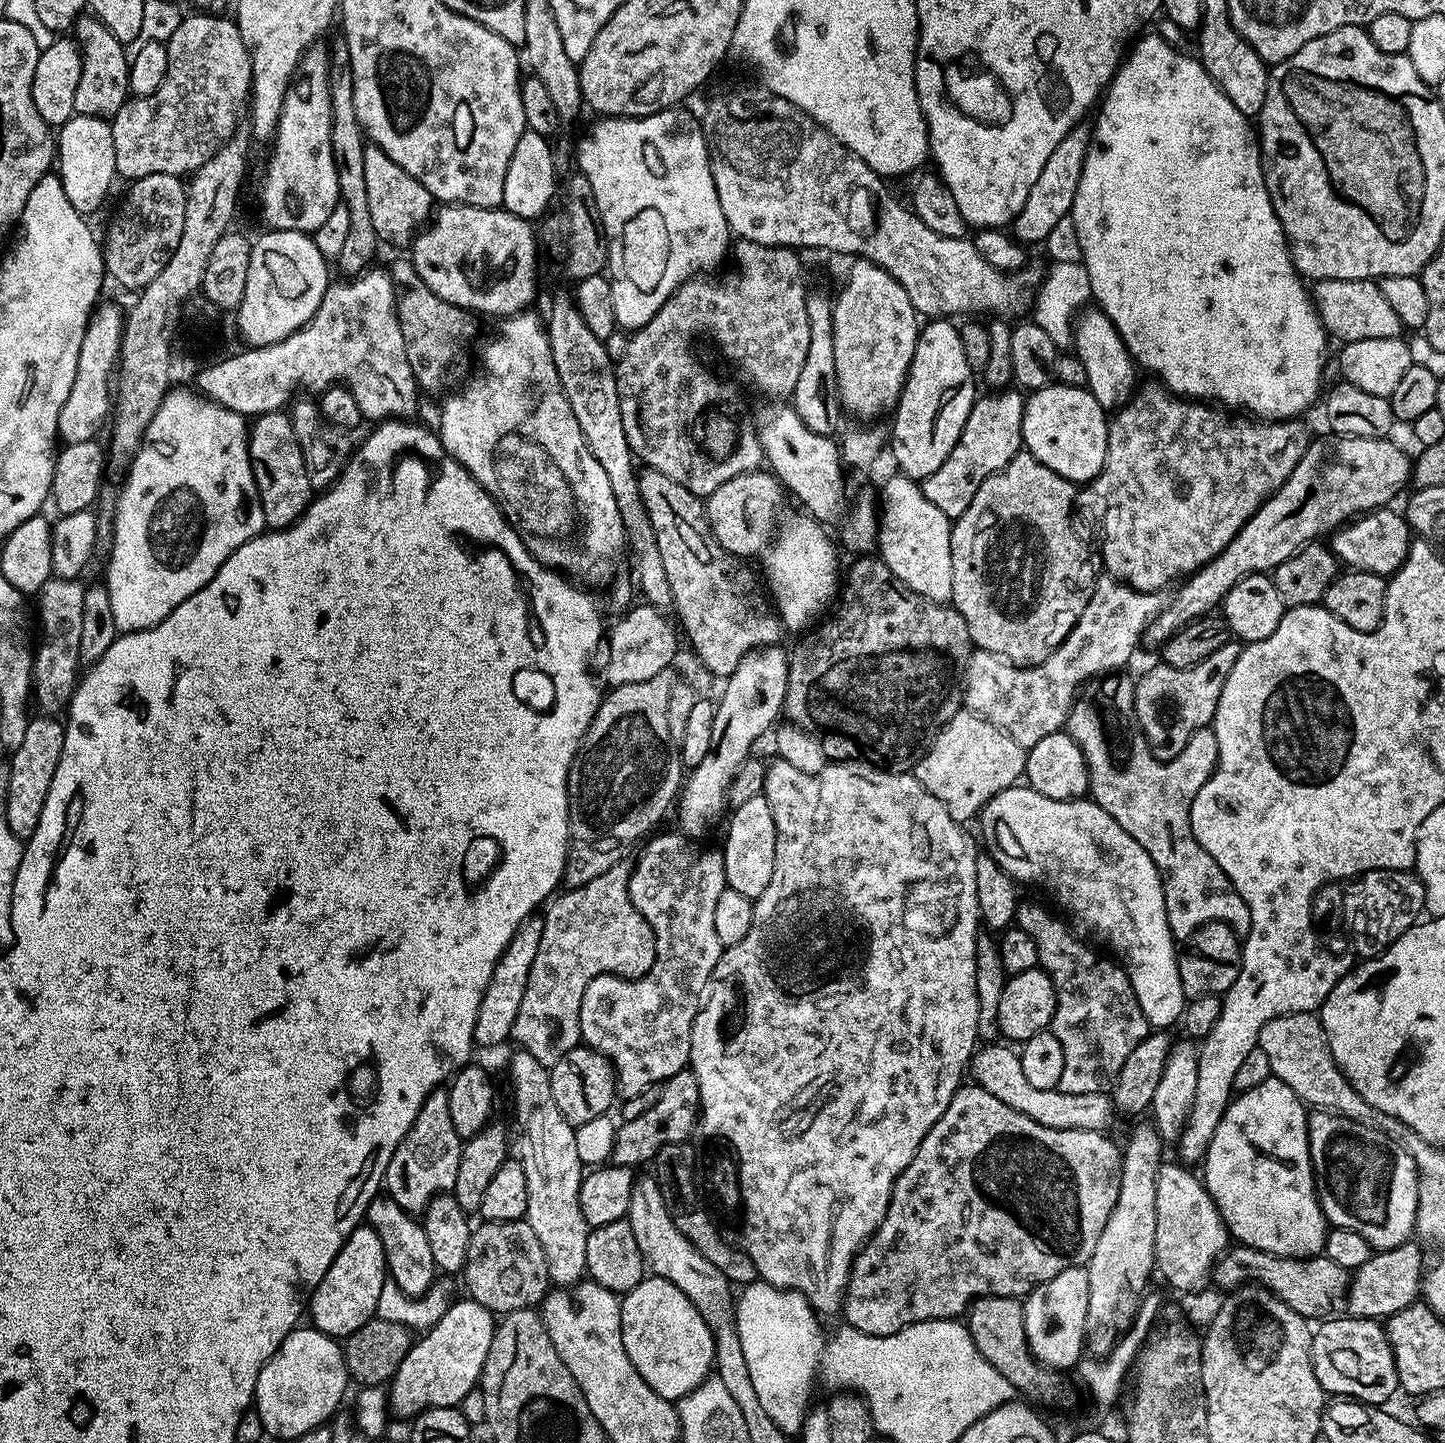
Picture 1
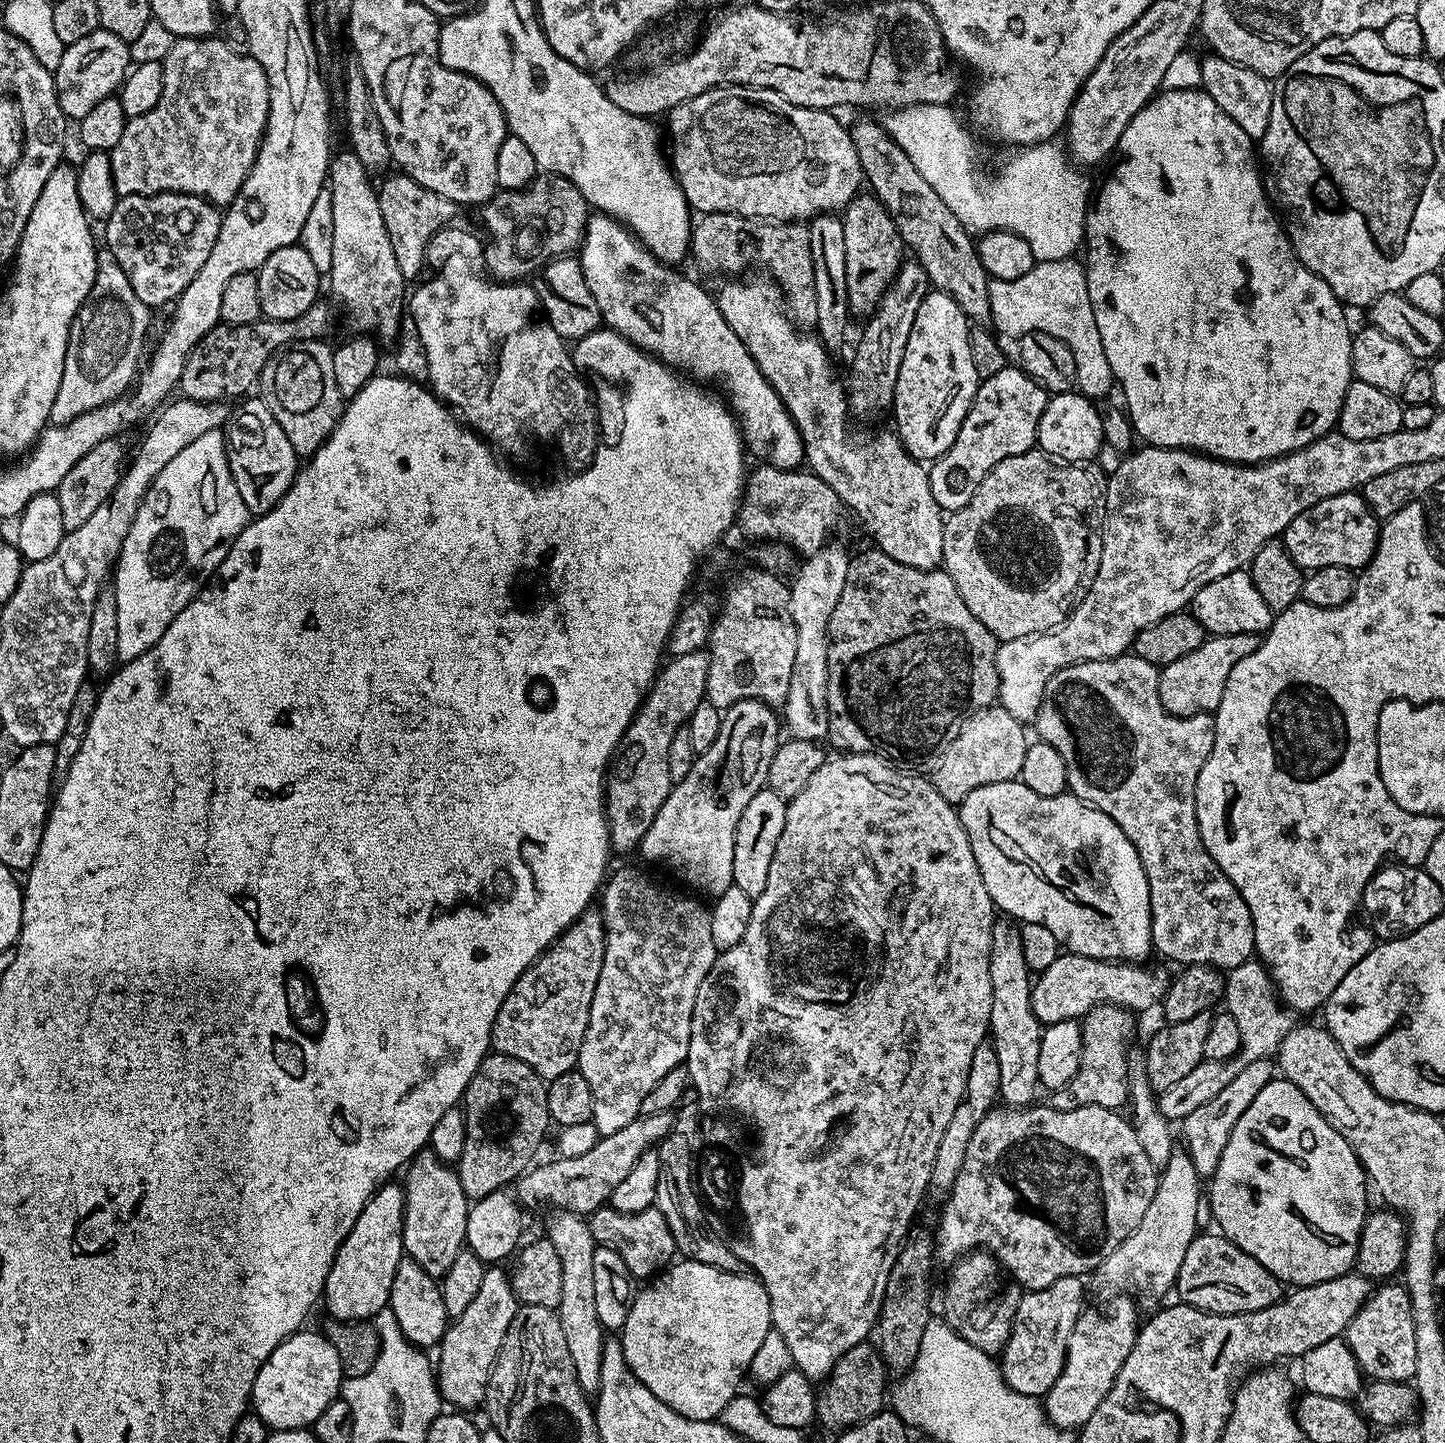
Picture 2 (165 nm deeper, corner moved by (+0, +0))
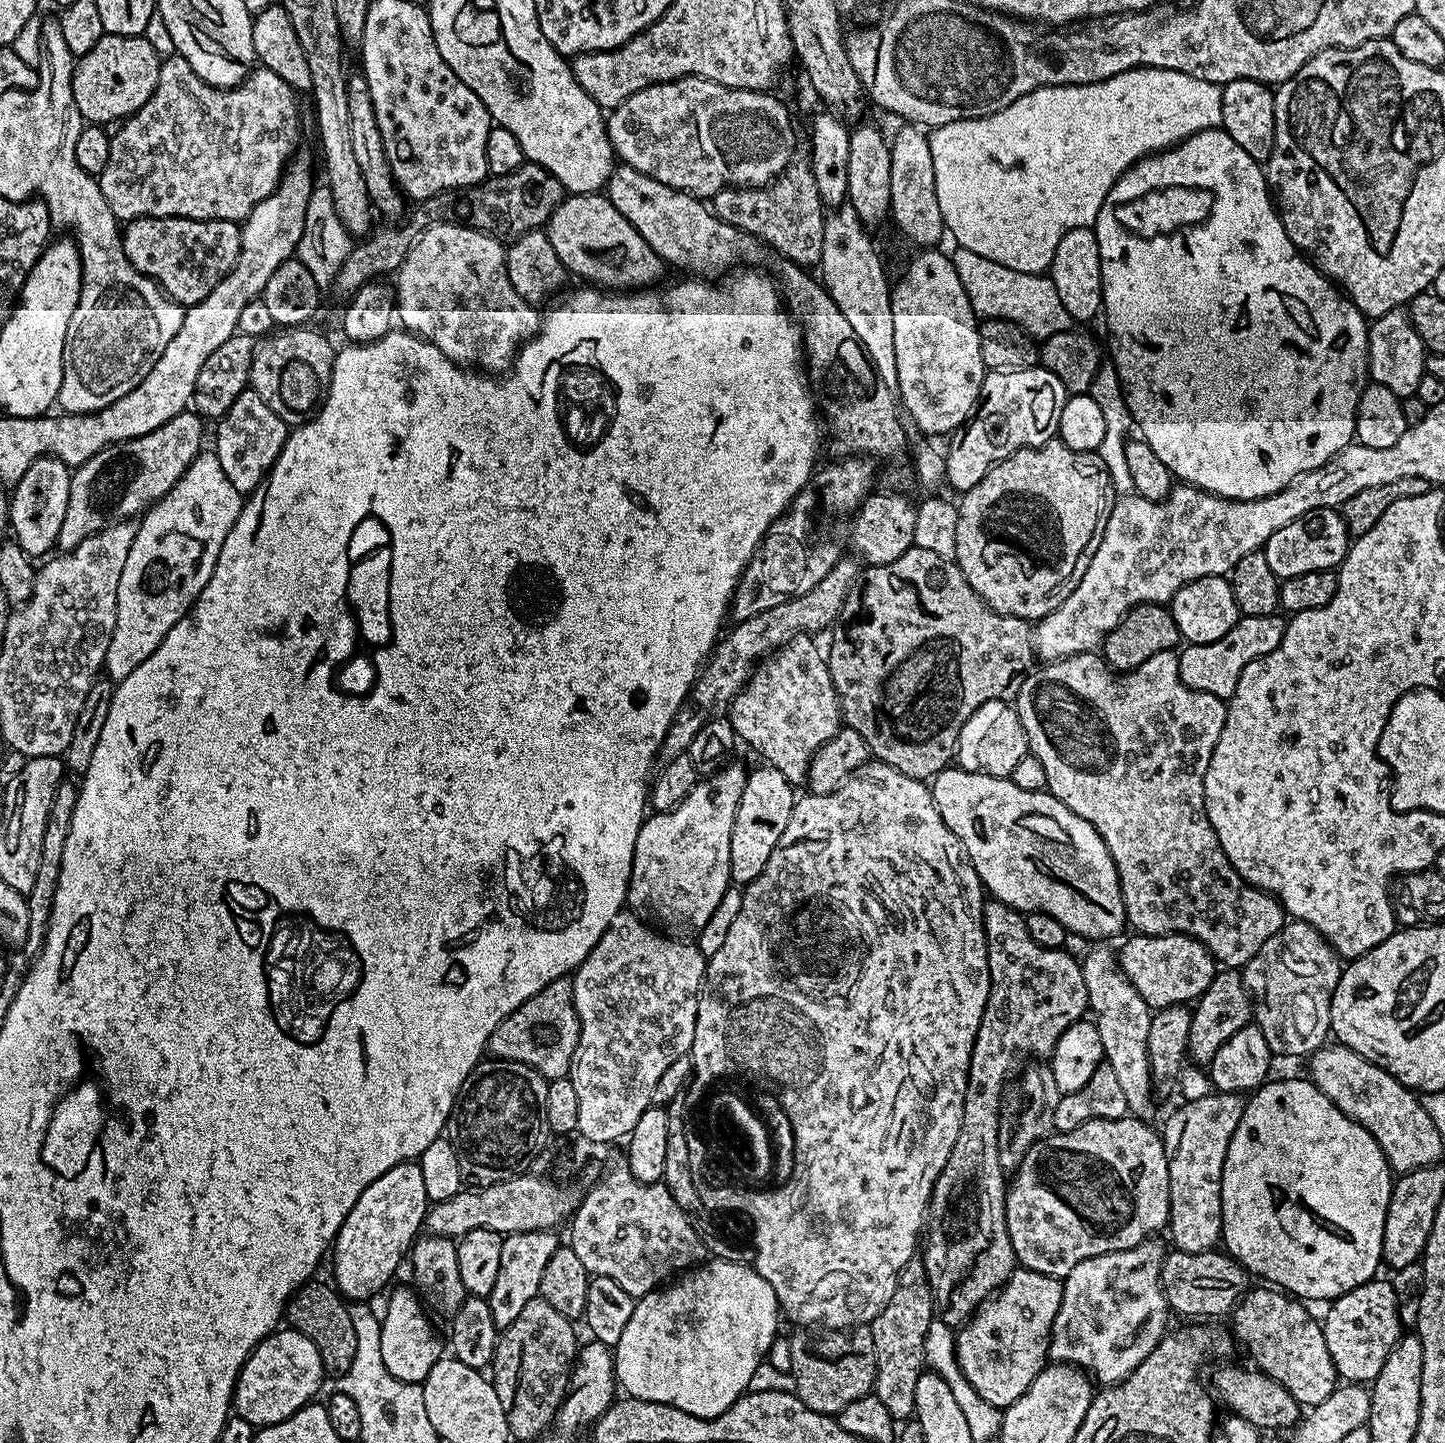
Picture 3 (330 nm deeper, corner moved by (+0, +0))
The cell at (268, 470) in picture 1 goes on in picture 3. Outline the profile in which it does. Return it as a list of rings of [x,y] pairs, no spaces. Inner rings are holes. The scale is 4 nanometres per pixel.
[[[246,390],[238,394],[215,428],[214,451],[218,462],[222,462],[222,470],[226,470],[226,478],[230,478],[230,486],[242,494],[251,494],[264,481],[282,446],[288,441],[289,425],[284,424],[282,418],[278,418],[278,414],[274,414],[274,410],[270,410],[270,406],[266,406],[256,392]]]

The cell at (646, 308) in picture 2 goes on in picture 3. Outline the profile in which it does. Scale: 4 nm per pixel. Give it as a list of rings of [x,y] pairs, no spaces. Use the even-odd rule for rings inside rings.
[[[582,192],[579,194],[565,195],[564,201],[554,210],[554,214],[548,220],[546,231],[550,242],[554,245],[554,251],[558,254],[558,258],[562,258],[562,266],[568,269],[573,277],[581,276],[581,281],[587,282],[592,286],[599,286],[604,290],[647,290],[657,283],[656,280],[666,271],[666,265],[661,256],[654,254],[654,250],[650,250],[650,242],[646,242],[646,238],[642,238],[642,234],[638,234],[638,230],[634,230],[634,226],[630,222],[626,222],[626,218],[622,218],[622,214],[618,214],[618,210],[614,210],[614,202],[608,200],[607,195],[597,194],[595,192]]]

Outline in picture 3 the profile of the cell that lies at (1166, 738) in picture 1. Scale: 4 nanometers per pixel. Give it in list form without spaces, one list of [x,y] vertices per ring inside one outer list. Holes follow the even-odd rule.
[[[1283,615],[1241,616],[1239,622],[1218,642],[1209,644],[1188,644],[1185,652],[1179,653],[1178,674],[1190,690],[1214,694],[1225,702],[1231,700],[1234,690],[1238,690],[1238,678],[1251,660],[1270,654],[1282,642],[1286,620]]]

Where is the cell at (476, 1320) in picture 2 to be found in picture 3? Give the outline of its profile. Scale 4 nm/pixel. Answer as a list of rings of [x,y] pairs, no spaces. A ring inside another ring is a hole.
[[[552,1230],[542,1232],[513,1232],[504,1236],[502,1246],[502,1266],[498,1270],[498,1279],[494,1282],[494,1290],[486,1297],[490,1310],[494,1314],[497,1329],[503,1330],[522,1314],[526,1302],[537,1299],[540,1294],[542,1274],[546,1270],[546,1262],[558,1247],[557,1233]]]

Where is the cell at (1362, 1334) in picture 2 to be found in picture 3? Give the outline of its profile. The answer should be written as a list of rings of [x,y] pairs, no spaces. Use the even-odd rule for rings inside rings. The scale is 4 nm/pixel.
[[[1373,1278],[1362,1286],[1342,1294],[1339,1298],[1327,1305],[1328,1313],[1322,1316],[1322,1327],[1326,1338],[1326,1350],[1330,1350],[1330,1358],[1336,1367],[1336,1375],[1341,1381],[1349,1384],[1367,1385],[1378,1378],[1378,1370],[1386,1363],[1386,1354],[1394,1350],[1399,1342],[1402,1329],[1400,1329],[1400,1304],[1396,1301],[1396,1292],[1381,1278]]]

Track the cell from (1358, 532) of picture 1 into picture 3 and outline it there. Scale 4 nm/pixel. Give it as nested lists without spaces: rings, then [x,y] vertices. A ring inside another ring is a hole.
[[[1319,508],[1290,522],[1290,526],[1282,526],[1282,530],[1270,534],[1262,551],[1270,570],[1285,580],[1298,574],[1310,574],[1310,570],[1339,569],[1349,547],[1350,533],[1343,515],[1335,508]]]

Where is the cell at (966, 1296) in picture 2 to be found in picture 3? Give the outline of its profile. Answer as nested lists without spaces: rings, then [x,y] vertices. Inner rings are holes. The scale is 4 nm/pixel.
[[[989,899],[984,906],[984,933],[990,966],[990,994],[974,1038],[974,1050],[970,1054],[958,1142],[954,1142],[954,1150],[950,1150],[950,1158],[946,1158],[946,1166],[942,1166],[942,1174],[938,1174],[932,1187],[932,1196],[928,1199],[926,1235],[922,1240],[922,1259],[932,1291],[932,1307],[935,1315],[949,1326],[967,1322],[1018,1267],[1006,1226],[1006,1170],[1000,1165],[998,1150],[1000,1101],[1004,1099],[1006,1085],[1023,1069],[1029,1058],[1051,1057],[1058,1038],[1062,1038],[1064,1031],[1089,1011],[1081,961],[1077,957],[1075,960],[1064,948],[1038,946],[1038,942],[1030,938],[1030,930],[1026,930],[1024,916],[1015,908],[998,899]]]

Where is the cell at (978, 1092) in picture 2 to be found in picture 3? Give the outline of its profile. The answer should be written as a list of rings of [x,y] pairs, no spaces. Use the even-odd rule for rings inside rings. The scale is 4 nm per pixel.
[[[914,1258],[896,1276],[894,1294],[890,1302],[872,1321],[870,1327],[874,1338],[876,1355],[876,1386],[874,1395],[882,1398],[886,1410],[890,1410],[893,1420],[903,1422],[916,1411],[914,1406],[914,1386],[925,1367],[924,1347],[930,1322],[934,1318],[932,1291],[924,1261]]]

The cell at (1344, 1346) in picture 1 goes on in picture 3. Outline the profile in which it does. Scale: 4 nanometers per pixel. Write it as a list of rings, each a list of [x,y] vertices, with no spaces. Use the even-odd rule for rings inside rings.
[[[1253,1287],[1245,1292],[1230,1313],[1232,1328],[1236,1331],[1241,1346],[1248,1348],[1248,1356],[1253,1360],[1251,1363],[1259,1371],[1274,1378],[1274,1382],[1282,1382],[1282,1386],[1286,1386],[1286,1390],[1290,1390],[1290,1394],[1294,1394],[1294,1398],[1302,1406],[1311,1406],[1330,1398],[1330,1394],[1338,1387],[1338,1377],[1334,1362],[1330,1358],[1330,1350],[1326,1350],[1326,1338],[1321,1321],[1312,1320],[1311,1314],[1304,1309],[1307,1307],[1301,1301],[1275,1287],[1260,1287],[1264,1288]]]

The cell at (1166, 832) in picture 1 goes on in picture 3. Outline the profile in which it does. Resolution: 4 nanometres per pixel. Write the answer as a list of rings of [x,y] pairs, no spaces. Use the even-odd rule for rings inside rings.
[[[1175,651],[1154,654],[1154,658],[1146,658],[1142,666],[1134,670],[1117,674],[1103,658],[1103,655],[1096,652],[1083,652],[1067,656],[1065,660],[1054,660],[1045,663],[1044,668],[1037,667],[1025,675],[1022,686],[1016,689],[1016,699],[1014,707],[1022,726],[1026,730],[1028,739],[1028,750],[1031,755],[1042,762],[1043,769],[1046,770],[1047,792],[1062,806],[1070,806],[1078,818],[1086,818],[1094,830],[1106,842],[1106,850],[1110,850],[1110,858],[1114,860],[1114,866],[1120,879],[1120,889],[1122,890],[1122,902],[1124,903],[1124,919],[1129,925],[1132,924],[1137,933],[1145,936],[1161,936],[1162,934],[1182,934],[1202,942],[1206,950],[1216,959],[1217,965],[1228,970],[1240,970],[1258,950],[1262,950],[1262,945],[1266,943],[1266,938],[1270,934],[1278,934],[1278,930],[1286,923],[1286,913],[1280,901],[1271,892],[1264,892],[1261,888],[1248,884],[1240,877],[1238,870],[1226,858],[1222,846],[1218,842],[1218,834],[1214,834],[1214,826],[1210,826],[1210,818],[1206,814],[1206,802],[1204,801],[1204,779],[1206,770],[1210,766],[1210,758],[1214,754],[1214,746],[1218,746],[1218,738],[1222,734],[1222,726],[1226,726],[1226,714],[1228,706],[1225,701],[1218,699],[1214,694],[1206,694],[1198,690],[1190,690],[1182,682],[1178,674],[1179,655]]]

